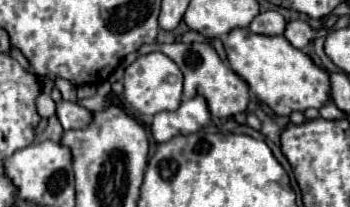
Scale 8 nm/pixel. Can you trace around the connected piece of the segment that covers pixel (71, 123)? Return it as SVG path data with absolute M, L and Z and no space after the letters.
M60 100L58 108L56 108L56 116L60 118L60 122L62 122L62 126L66 130L86 128L92 122L90 110L78 106L76 102L64 102L64 100Z

